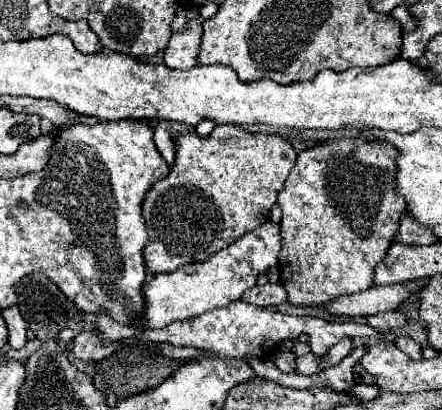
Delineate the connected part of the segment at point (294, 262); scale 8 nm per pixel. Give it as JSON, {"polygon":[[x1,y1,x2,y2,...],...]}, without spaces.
{"polygon":[[341,137,341,139,333,139,333,141,325,141,321,145,315,145,311,149,305,149,297,155,297,163,293,167,293,171,289,173,283,191,279,193,279,207,283,211,283,219,281,219,281,251,279,251,279,283,287,289,287,301,291,305,299,305,299,307,321,307,331,303,333,299,341,297,341,295,353,295,359,291,365,291,369,287,373,287,373,275,375,275,375,265,385,257,393,235,397,233,399,227,399,219,405,213,407,205,403,201,403,197,395,195,395,149,387,145,377,145,377,143,369,143,361,137]]}

